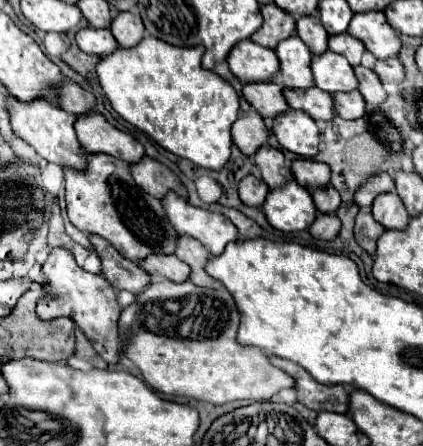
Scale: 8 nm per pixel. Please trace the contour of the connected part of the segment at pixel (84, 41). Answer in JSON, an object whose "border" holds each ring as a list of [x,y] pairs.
{"border":[[[92,27],[80,29],[76,33],[76,43],[84,53],[92,53],[98,57],[110,55],[112,51],[118,49],[118,43],[116,39],[112,39],[112,33],[108,29],[92,29]]]}

